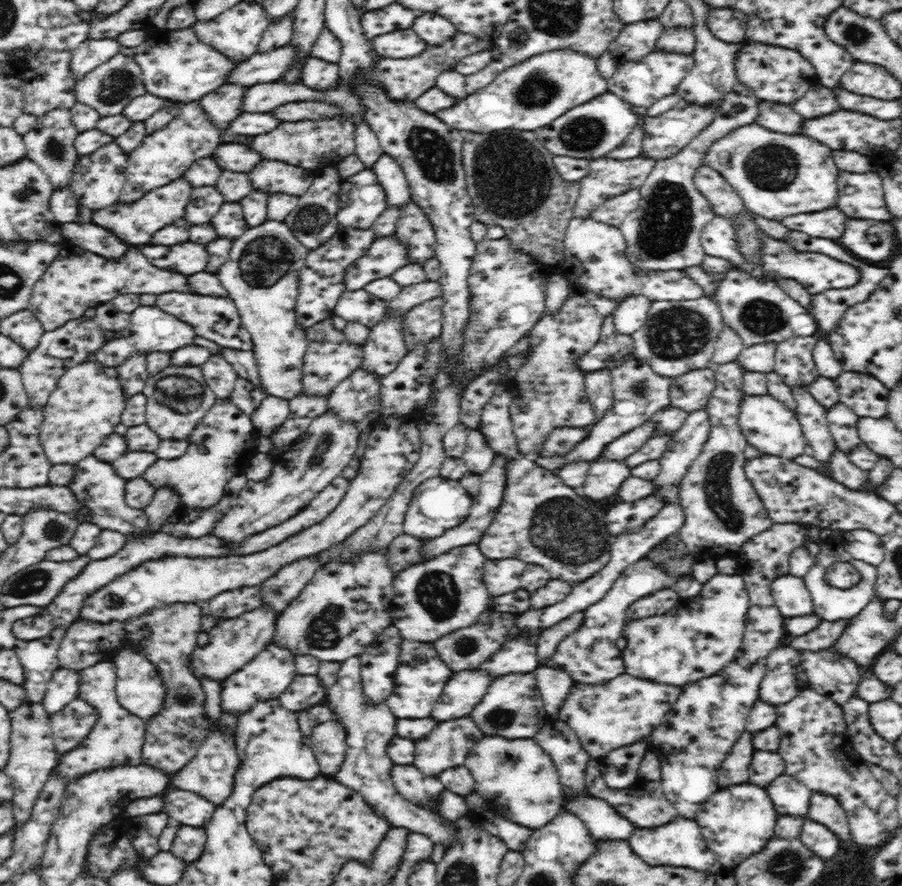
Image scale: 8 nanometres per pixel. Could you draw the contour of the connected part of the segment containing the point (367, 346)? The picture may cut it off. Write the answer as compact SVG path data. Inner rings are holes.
M388 312L370 329L363 344L363 359L359 368L383 377L396 370L408 350L405 347L401 322L404 314Z

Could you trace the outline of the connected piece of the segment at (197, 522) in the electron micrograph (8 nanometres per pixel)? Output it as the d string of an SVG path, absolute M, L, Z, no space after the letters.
M245 473L236 474L228 484L218 504L210 508L187 508L180 505L161 528L161 532L176 538L202 538L211 534L215 524L231 509L234 498L249 480Z

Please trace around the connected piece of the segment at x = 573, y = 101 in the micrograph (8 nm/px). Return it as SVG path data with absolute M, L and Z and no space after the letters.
M571 48L542 52L501 72L492 84L468 95L451 108L436 112L447 126L472 133L492 133L500 129L533 131L549 126L574 106L604 94L607 80L600 76L596 56L588 56Z

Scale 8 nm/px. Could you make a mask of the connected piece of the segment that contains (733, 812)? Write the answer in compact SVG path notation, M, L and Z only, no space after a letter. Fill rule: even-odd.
M750 782L719 787L716 794L704 801L696 812L696 822L708 848L718 856L724 866L736 866L749 856L760 852L774 836L779 814L774 809L768 791Z

